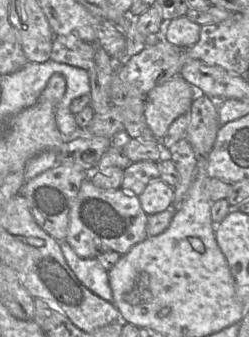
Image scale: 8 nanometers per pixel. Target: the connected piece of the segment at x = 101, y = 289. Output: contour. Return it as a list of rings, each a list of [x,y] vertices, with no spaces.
[[[65,239],[59,242],[67,264],[82,284],[102,299],[113,302],[108,271],[96,258],[80,258]]]

